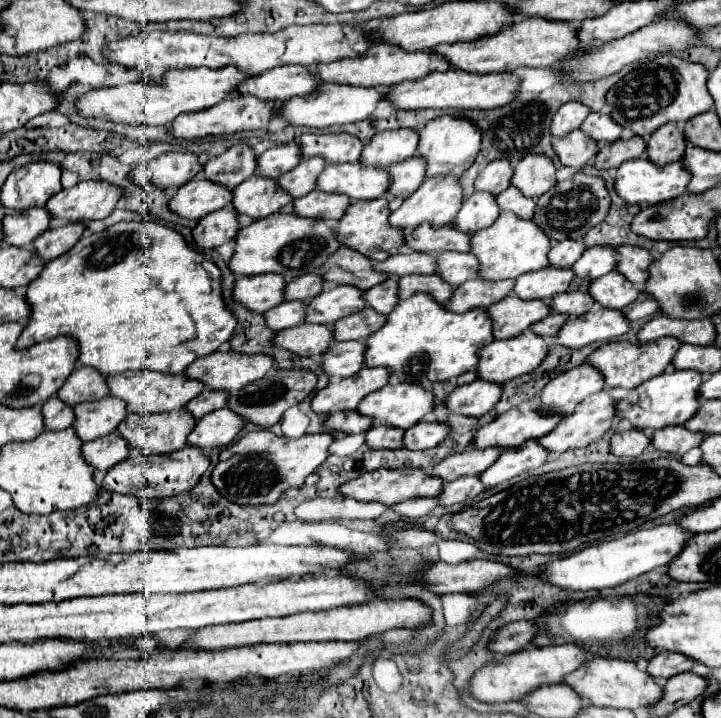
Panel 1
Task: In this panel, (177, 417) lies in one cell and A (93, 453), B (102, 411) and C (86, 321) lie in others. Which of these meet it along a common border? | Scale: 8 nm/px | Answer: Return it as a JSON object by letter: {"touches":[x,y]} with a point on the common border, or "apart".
{"A":{"touches":[125,440]},"B":{"touches":[122,420]},"C":"apart"}

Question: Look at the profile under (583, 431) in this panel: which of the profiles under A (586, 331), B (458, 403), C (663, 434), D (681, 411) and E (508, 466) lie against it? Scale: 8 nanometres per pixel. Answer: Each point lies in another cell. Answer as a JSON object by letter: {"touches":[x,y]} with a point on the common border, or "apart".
{"A":"apart","B":"apart","C":"apart","D":{"touches":[616,411]},"E":{"touches":[545,446]}}

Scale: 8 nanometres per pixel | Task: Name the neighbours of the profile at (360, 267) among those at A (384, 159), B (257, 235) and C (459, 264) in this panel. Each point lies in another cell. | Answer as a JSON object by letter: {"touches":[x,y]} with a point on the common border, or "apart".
{"A":"apart","B":{"touches":[328,258]},"C":"apart"}

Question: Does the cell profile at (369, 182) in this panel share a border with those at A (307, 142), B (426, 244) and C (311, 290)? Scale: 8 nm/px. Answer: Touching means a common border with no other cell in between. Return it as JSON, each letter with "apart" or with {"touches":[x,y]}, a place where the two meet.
{"A":{"touches":[343,162]},"B":"apart","C":"apart"}

